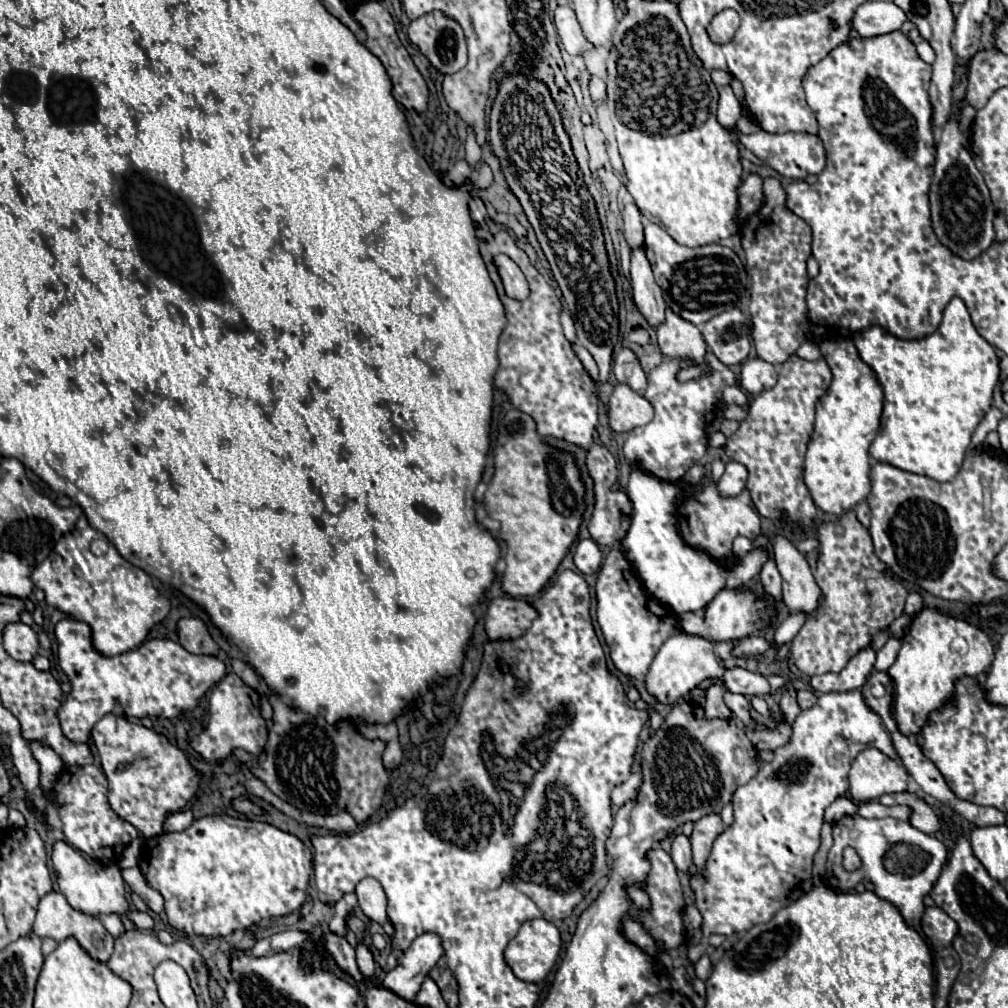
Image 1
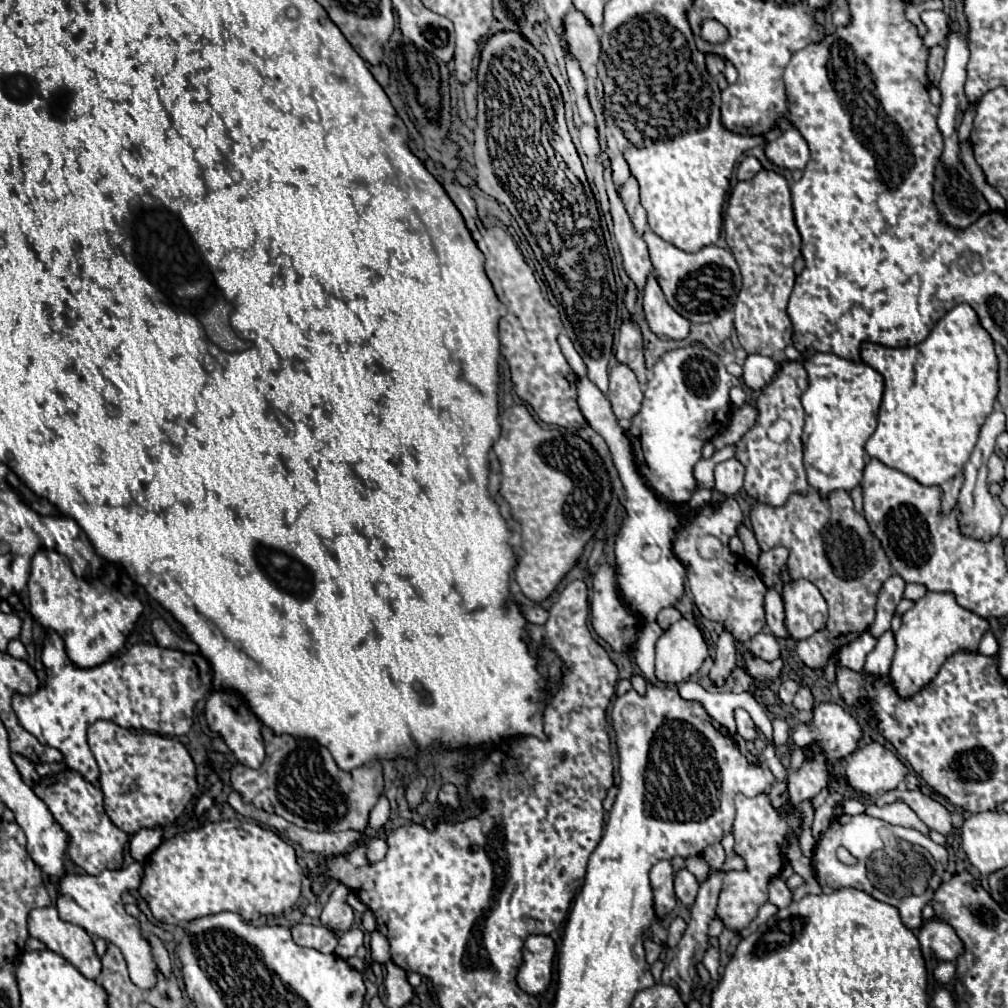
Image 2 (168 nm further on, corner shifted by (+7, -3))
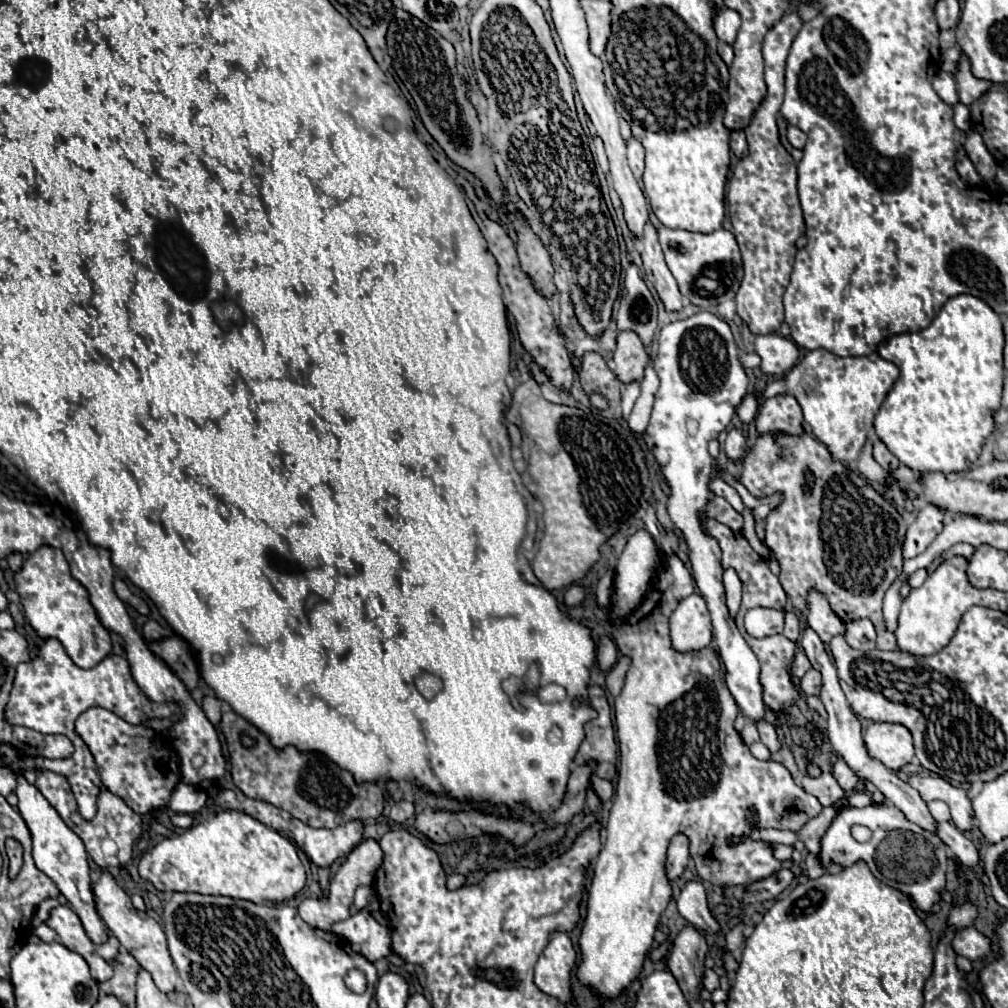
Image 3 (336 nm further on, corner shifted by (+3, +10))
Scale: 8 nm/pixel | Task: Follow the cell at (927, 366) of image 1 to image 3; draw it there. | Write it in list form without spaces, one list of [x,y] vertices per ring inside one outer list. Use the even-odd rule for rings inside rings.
[[[959,294],[959,296],[949,298],[949,302],[941,308],[941,312],[937,314],[937,318],[925,330],[915,332],[915,334],[891,336],[891,338],[887,338],[887,340],[883,340],[879,344],[877,352],[879,352],[881,358],[893,362],[899,368],[899,378],[895,380],[891,392],[887,394],[885,402],[881,404],[881,410],[875,416],[875,432],[877,432],[877,436],[887,444],[887,448],[899,458],[901,464],[905,464],[905,466],[909,466],[909,468],[913,468],[913,470],[917,470],[921,474],[929,474],[929,472],[949,474],[949,472],[961,472],[961,470],[971,468],[977,462],[985,440],[993,432],[993,414],[995,414],[995,410],[1001,404],[1001,388],[1003,388],[1005,368],[1003,368],[1003,328],[1001,328],[999,316],[983,300],[979,300],[975,296],[969,296],[969,294]]]

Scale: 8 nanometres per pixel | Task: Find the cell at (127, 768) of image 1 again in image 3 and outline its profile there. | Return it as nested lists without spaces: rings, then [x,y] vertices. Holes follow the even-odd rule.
[[[89,708],[87,712],[83,712],[77,718],[75,730],[85,740],[85,744],[89,746],[89,750],[91,750],[95,762],[97,762],[97,768],[99,768],[99,774],[101,774],[101,782],[105,784],[105,788],[111,794],[119,796],[133,812],[137,812],[141,816],[151,812],[153,808],[167,806],[173,790],[181,782],[179,754],[177,754],[177,750],[173,750],[171,744],[167,744],[163,740],[157,740],[157,732],[153,728],[133,726],[133,724],[125,722],[123,718],[119,718],[115,712],[105,710],[105,708]]]

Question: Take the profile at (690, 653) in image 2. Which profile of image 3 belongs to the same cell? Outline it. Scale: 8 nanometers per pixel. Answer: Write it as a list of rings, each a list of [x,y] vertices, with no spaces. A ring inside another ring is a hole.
[[[691,594],[679,602],[669,618],[671,646],[677,652],[695,652],[711,644],[711,618],[705,600]]]

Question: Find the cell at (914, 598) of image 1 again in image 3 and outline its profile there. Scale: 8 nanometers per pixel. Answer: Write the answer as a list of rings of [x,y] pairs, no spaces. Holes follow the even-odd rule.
[[[955,544],[953,548],[949,548],[947,552],[943,552],[941,556],[937,556],[935,560],[933,560],[933,564],[927,568],[927,572],[931,574],[939,564],[943,564],[945,560],[949,560],[949,558],[953,558],[953,556],[963,556],[963,558],[969,558],[971,554],[973,554],[973,546],[969,546],[969,544]]]

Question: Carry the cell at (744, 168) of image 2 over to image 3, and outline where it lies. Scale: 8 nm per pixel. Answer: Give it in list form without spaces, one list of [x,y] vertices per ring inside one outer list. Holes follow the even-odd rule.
[[[741,130],[731,132],[731,150],[737,158],[745,158],[749,154],[749,144],[747,144],[745,134]]]

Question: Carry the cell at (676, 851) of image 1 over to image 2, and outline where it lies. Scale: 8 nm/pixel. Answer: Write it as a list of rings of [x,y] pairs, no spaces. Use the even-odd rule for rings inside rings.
[[[681,869],[675,875],[675,895],[685,907],[691,907],[697,897],[697,879],[687,869]]]

